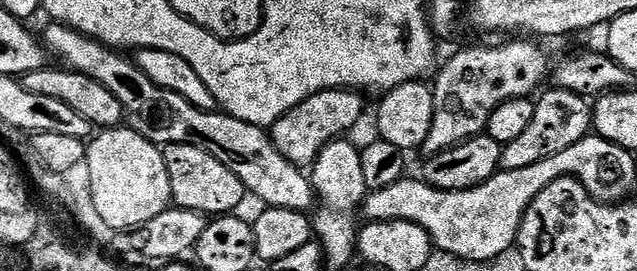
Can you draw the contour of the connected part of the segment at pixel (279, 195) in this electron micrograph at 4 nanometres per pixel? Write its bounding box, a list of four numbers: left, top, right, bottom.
[43,22,314,213]

